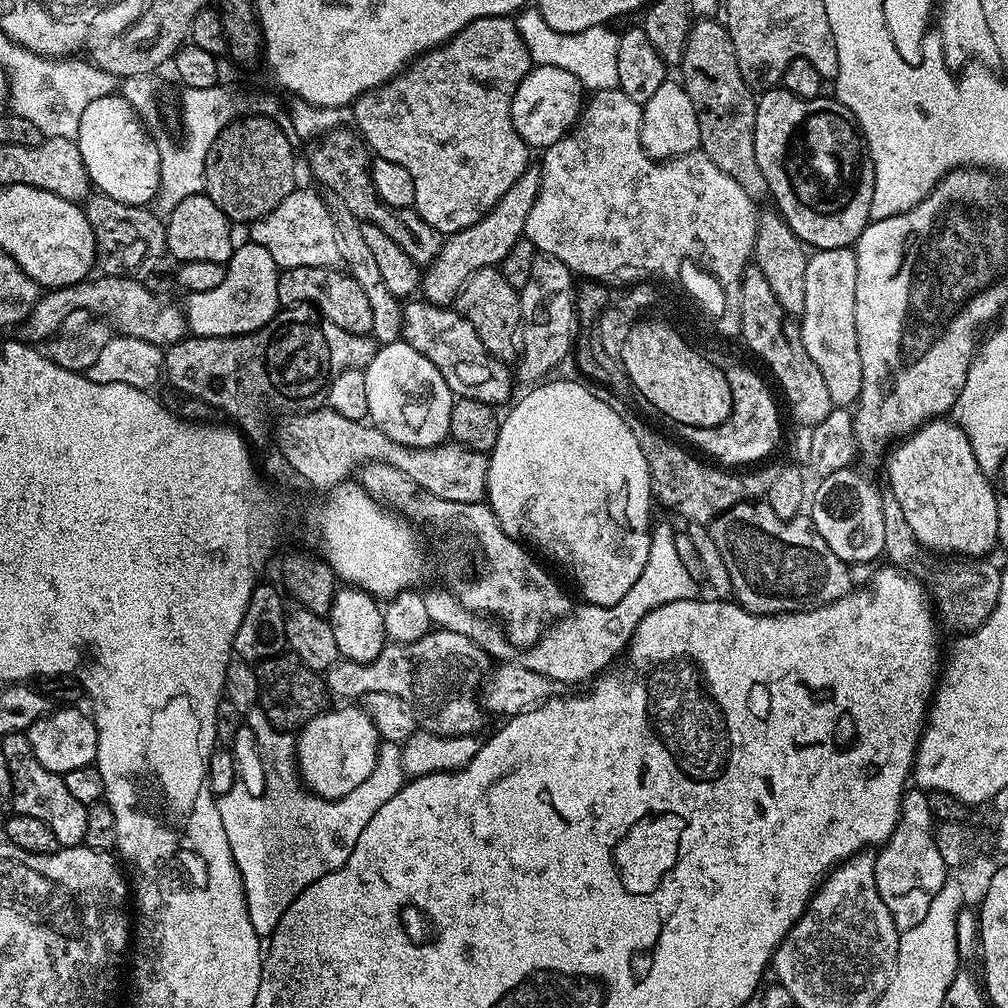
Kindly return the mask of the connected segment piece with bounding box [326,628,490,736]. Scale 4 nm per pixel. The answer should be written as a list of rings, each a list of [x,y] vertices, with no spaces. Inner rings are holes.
[[[442,628],[426,633],[418,642],[385,643],[382,654],[370,662],[337,660],[326,673],[326,688],[340,702],[356,702],[371,693],[394,694],[409,703],[427,731],[440,736],[471,736],[479,733],[482,713],[481,701],[472,691],[481,683],[480,672],[487,673],[489,668],[487,652],[465,635]]]

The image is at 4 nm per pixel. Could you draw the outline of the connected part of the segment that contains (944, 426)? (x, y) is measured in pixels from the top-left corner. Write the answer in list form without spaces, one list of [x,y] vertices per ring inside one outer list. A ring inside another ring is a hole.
[[[933,418],[903,437],[892,450],[888,460],[890,495],[901,503],[918,544],[941,554],[987,557],[1000,539],[998,492],[993,481],[988,481],[989,473],[978,466],[964,431],[951,419]]]

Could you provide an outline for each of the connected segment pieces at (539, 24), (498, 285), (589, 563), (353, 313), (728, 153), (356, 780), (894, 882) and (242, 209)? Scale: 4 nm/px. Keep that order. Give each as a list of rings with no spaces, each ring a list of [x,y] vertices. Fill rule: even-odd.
[[[532,6],[525,7],[515,17],[515,21],[522,42],[526,46],[528,53],[532,56],[533,65],[545,64],[546,66],[558,66],[558,70],[570,70],[570,74],[574,74],[574,78],[578,78],[580,85],[589,93],[601,92],[607,88],[614,88],[619,85],[618,42],[620,41],[620,37],[615,31],[611,32],[611,27],[599,24],[590,30],[582,30],[581,32],[550,30],[550,26],[546,26],[546,22],[542,18],[540,11]]]
[[[499,267],[478,270],[464,283],[458,297],[458,311],[474,326],[491,355],[505,362],[511,361],[517,355],[518,333],[522,328],[520,293],[517,288],[510,286],[510,282],[506,282]]]
[[[555,379],[529,387],[508,417],[501,419],[498,438],[487,453],[486,503],[510,538],[523,542],[541,557],[553,556],[572,575],[587,603],[610,606],[638,582],[638,574],[650,558],[654,523],[650,470],[638,438],[619,411],[616,413],[602,397],[579,384],[579,379]]]
[[[298,266],[285,268],[278,278],[278,298],[284,306],[311,306],[325,320],[334,322],[359,336],[369,335],[372,331],[372,315],[370,302],[366,302],[366,294],[362,286],[347,271],[335,272],[335,267],[315,268],[314,266]]]
[[[700,18],[688,29],[683,68],[682,83],[698,114],[700,148],[711,158],[714,166],[718,166],[718,170],[730,174],[730,178],[734,178],[734,182],[738,182],[738,186],[746,190],[751,200],[760,202],[760,199],[767,197],[769,193],[766,174],[762,174],[758,158],[754,158],[757,97],[742,78],[734,42],[721,21],[719,24],[716,18]]]
[[[336,707],[340,708],[334,709],[333,712],[325,710],[308,721],[303,728],[299,729],[297,736],[300,737],[296,740],[296,760],[300,763],[299,779],[309,792],[327,800],[337,800],[346,794],[350,794],[350,790],[362,786],[362,782],[366,782],[366,778],[370,778],[382,743],[379,730],[375,728],[375,724],[371,720],[371,714],[365,711],[363,707]]]
[[[915,786],[909,787],[902,798],[900,817],[890,838],[880,845],[874,856],[874,882],[878,886],[878,894],[882,894],[882,902],[886,902],[886,910],[890,910],[890,918],[894,918],[901,932],[922,922],[930,902],[934,902],[934,894],[942,890],[950,876],[950,870],[942,862],[942,854],[938,854],[936,826],[928,793]]]
[[[245,115],[221,130],[205,160],[204,192],[229,220],[261,220],[297,187],[296,152],[278,124],[264,115]]]

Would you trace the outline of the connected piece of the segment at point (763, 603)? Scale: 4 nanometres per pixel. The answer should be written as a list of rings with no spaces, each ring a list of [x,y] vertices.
[[[745,502],[727,508],[710,527],[726,562],[735,603],[747,612],[759,616],[806,612],[853,591],[853,569],[826,546],[826,538],[807,519],[783,520],[767,502]]]

